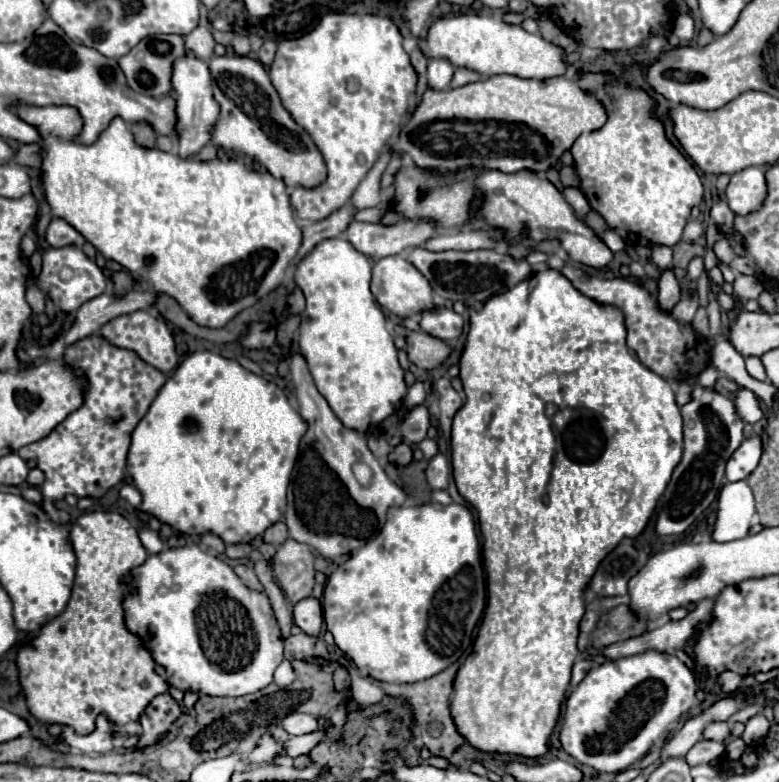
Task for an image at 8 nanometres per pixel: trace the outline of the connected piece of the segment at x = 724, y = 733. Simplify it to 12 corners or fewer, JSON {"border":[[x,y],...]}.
{"border":[[726,722],[710,724],[704,738],[724,742],[732,736],[732,730]]}

